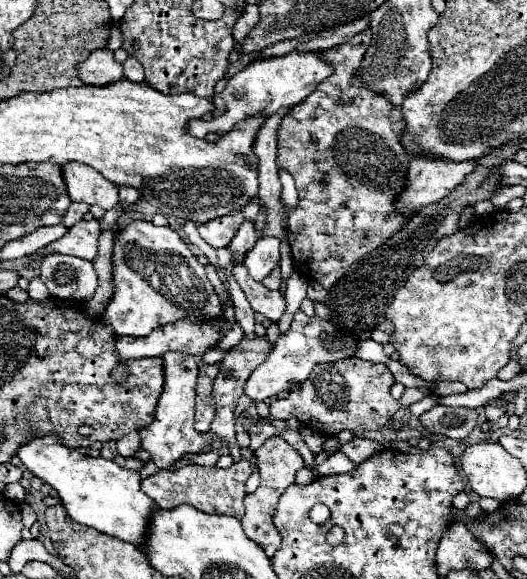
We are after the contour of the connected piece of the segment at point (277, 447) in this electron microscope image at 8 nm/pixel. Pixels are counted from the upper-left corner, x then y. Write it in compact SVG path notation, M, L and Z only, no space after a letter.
M272 436L268 438L256 452L254 452L256 460L258 460L258 468L260 468L260 488L252 494L248 494L244 498L244 506L246 506L246 514L242 518L242 528L246 532L246 536L250 540L254 540L264 552L268 558L274 556L274 552L278 550L278 542L280 542L280 536L278 536L278 530L274 530L274 524L270 524L270 516L280 500L280 496L284 494L284 490L288 486L294 484L294 474L304 468L304 462L300 458L300 454L280 436Z

